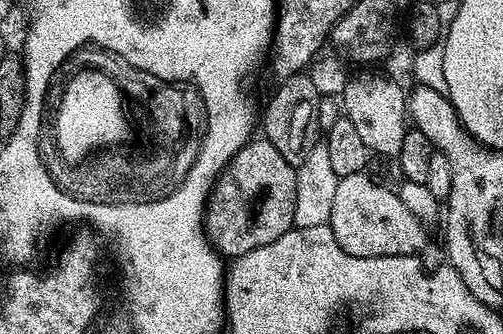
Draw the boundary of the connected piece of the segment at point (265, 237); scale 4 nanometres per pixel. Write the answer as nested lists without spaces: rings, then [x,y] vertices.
[[[252,138],[240,146],[237,154],[231,156],[230,162],[215,179],[211,194],[207,198],[203,218],[207,239],[220,256],[224,258],[244,256],[257,246],[269,246],[269,242],[281,238],[281,234],[285,234],[293,227],[295,223],[293,210],[297,206],[296,171],[296,165],[283,157],[280,145],[270,144],[267,140]]]

